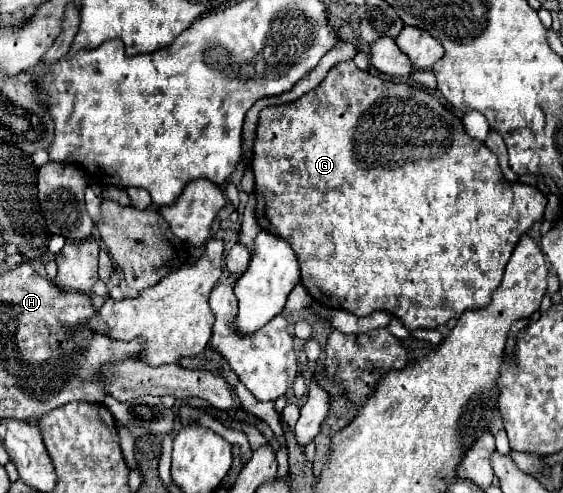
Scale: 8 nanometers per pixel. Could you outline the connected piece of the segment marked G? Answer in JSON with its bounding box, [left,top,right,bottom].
[251,60,547,330]

